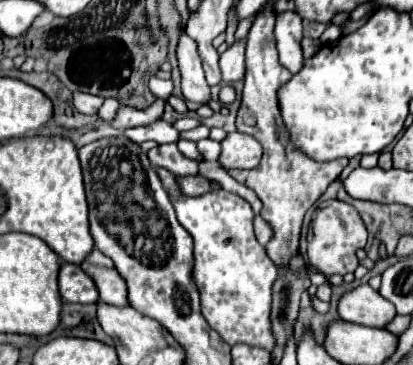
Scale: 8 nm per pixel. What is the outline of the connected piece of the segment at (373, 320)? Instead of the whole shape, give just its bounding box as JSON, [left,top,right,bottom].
[338,284,396,328]

